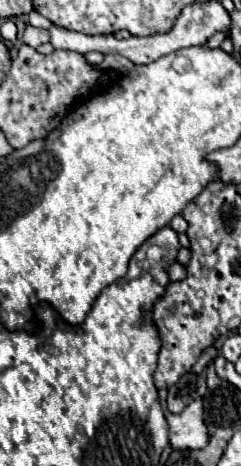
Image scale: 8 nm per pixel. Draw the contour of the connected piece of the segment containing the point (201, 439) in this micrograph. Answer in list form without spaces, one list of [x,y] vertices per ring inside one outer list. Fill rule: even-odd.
[[[193,401],[183,413],[165,413],[169,423],[169,443],[173,449],[201,449],[207,445],[207,427],[203,423],[203,403]]]

